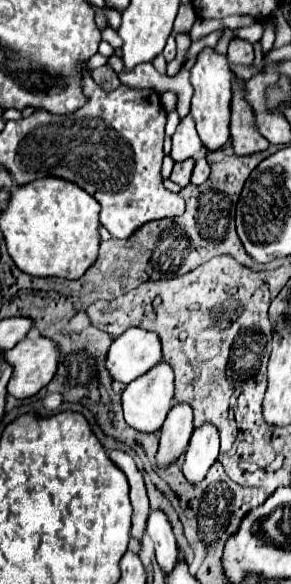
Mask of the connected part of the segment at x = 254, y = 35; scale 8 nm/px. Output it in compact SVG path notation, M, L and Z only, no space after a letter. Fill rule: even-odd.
M255 22L253 26L245 26L245 28L237 30L237 36L249 40L251 44L255 44L255 42L259 42L261 36L263 36L263 26L261 26L261 22Z

